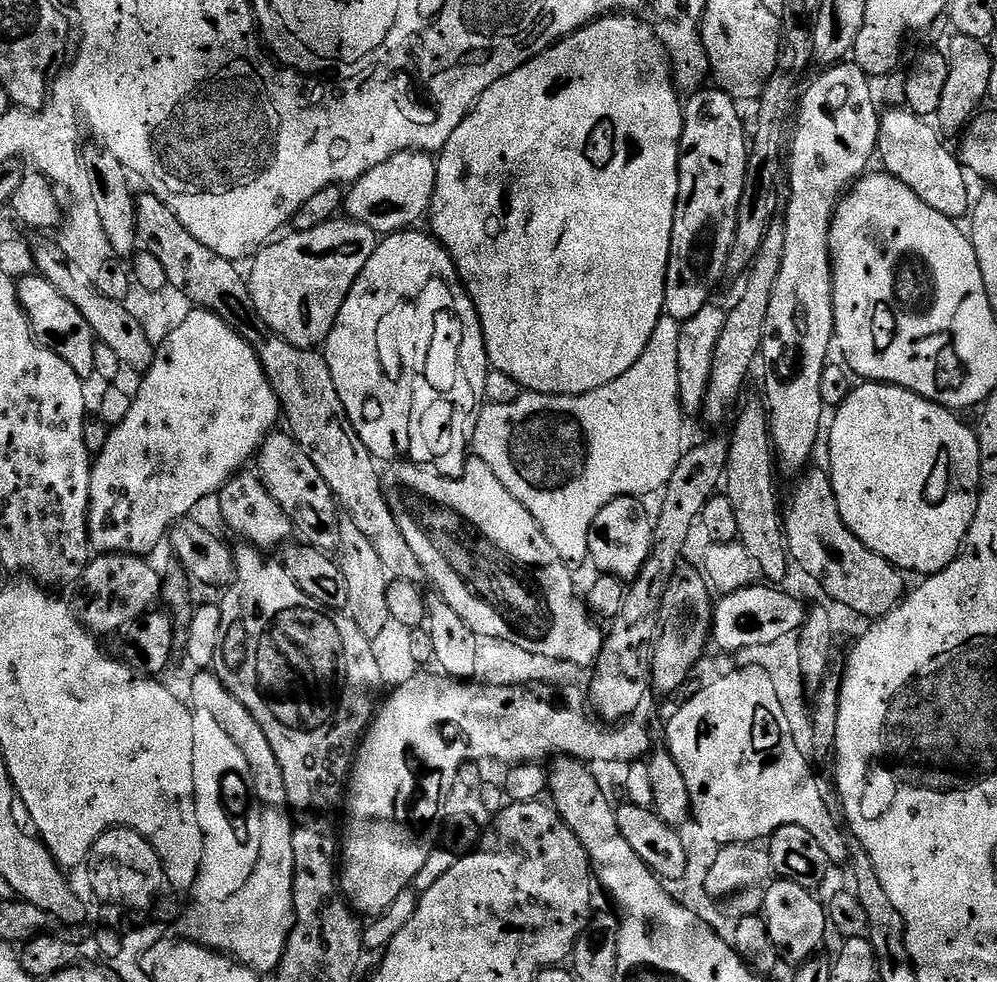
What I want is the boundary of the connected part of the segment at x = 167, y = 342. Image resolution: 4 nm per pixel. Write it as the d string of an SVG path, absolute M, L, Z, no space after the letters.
M204 308L192 310L189 316L174 330L170 331L168 337L158 344L156 357L152 364L143 373L144 381L140 389L131 397L132 405L129 413L122 422L113 427L108 433L106 444L100 452L95 453L92 460L92 473L90 474L90 494L88 495L88 542L97 553L125 552L135 556L147 557L169 535L169 529L177 521L191 517L195 508L203 502L207 496L215 497L220 487L225 484L231 476L237 475L245 467L248 459L259 453L260 445L263 444L265 436L277 427L282 413L280 403L262 370L260 360L254 354L254 350L242 337L236 333L222 318L218 318L213 312Z

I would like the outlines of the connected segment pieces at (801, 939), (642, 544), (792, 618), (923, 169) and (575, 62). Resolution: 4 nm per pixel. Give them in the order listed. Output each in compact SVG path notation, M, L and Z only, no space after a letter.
M776 878L773 879L773 884L769 883L767 887L763 889L764 894L764 906L762 909L762 915L766 922L766 930L770 934L770 942L774 942L776 947L776 955L781 961L784 960L791 966L799 966L805 964L807 960L812 959L821 951L820 948L824 944L824 935L830 932L830 925L828 923L828 913L825 905L820 904L815 900L813 893L807 888L802 886L794 886L794 882L786 882L785 880Z
M634 496L614 498L602 510L598 510L598 518L594 518L594 526L590 526L590 542L588 543L588 560L597 569L597 573L614 576L621 582L631 582L642 570L646 558L652 549L653 517L643 508L641 501Z
M755 582L734 593L721 595L715 601L710 636L722 651L740 654L756 646L768 646L787 633L799 631L805 615L805 605L790 598L779 587Z
M892 106L879 117L879 135L876 137L876 152L883 171L898 178L926 206L934 206L938 214L953 218L967 217L970 207L968 188L964 185L965 169L955 155L948 153L946 145L940 141L941 133L935 127L927 128L925 121L913 112L900 106Z
M609 14L599 17L587 24L585 28L578 29L574 34L564 37L556 44L550 47L542 54L530 58L518 70L506 74L506 78L498 78L494 86L487 88L472 107L468 117L450 134L446 146L439 149L438 159L436 160L436 185L432 195L432 206L430 209L430 220L432 216L432 228L430 232L435 239L439 240L440 245L450 254L454 262L456 272L460 276L460 281L464 284L464 289L468 292L472 304L476 307L476 313L482 326L484 335L484 345L488 351L489 365L495 371L506 374L506 378L514 378L514 382L520 384L524 392L541 392L543 396L581 396L590 390L598 390L606 386L606 382L614 382L614 378L622 378L638 358L642 358L642 350L650 342L650 334L654 334L654 326L658 326L661 316L665 315L664 310L664 291L666 290L666 266L670 258L670 238L674 230L674 210L676 209L676 199L678 198L678 166L680 165L680 135L684 129L684 110L681 97L674 87L672 78L672 69L670 67L669 57L666 55L666 49L660 43L660 37L651 28L640 21L641 17L636 14Z

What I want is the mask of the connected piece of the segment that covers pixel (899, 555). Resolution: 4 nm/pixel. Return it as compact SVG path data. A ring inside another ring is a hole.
M860 382L852 389L852 393L843 400L835 409L836 412L832 416L832 425L827 425L826 428L826 440L828 436L828 464L826 463L826 471L828 473L828 479L832 481L832 489L834 490L834 499L836 499L836 505L838 506L838 514L842 518L844 527L849 528L851 532L856 535L856 539L861 540L871 552L878 554L886 562L890 562L893 568L899 570L901 573L909 574L908 572L917 572L917 577L927 578L933 576L936 572L941 572L946 566L950 566L950 562L954 562L954 558L959 554L961 546L964 544L964 538L968 533L970 526L972 525L972 519L976 513L976 494L978 491L978 469L980 466L980 441L977 433L973 431L969 425L960 421L959 415L951 408L944 408L941 404L935 404L930 402L926 398L922 398L918 394L914 394L910 390L905 388L899 388L893 384L878 384L875 382Z

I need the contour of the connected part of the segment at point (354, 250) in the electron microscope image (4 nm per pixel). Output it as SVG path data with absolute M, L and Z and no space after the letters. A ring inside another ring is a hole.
M333 218L322 226L314 226L314 230L302 230L301 232L292 230L289 231L289 233L289 236L281 235L279 238L273 239L271 242L263 245L263 247L251 257L250 265L252 264L252 269L246 272L246 283L248 285L248 293L252 299L252 304L256 308L256 313L259 314L261 320L266 322L266 326L271 332L276 333L280 339L284 340L287 344L293 344L296 348L312 350L317 346L323 345L324 339L330 334L330 330L338 318L338 310L342 310L342 302L346 302L346 294L350 294L350 290L354 286L358 274L362 274L366 262L370 262L370 254L374 254L378 243L378 233L370 226L360 224L356 220L349 220L347 218Z

